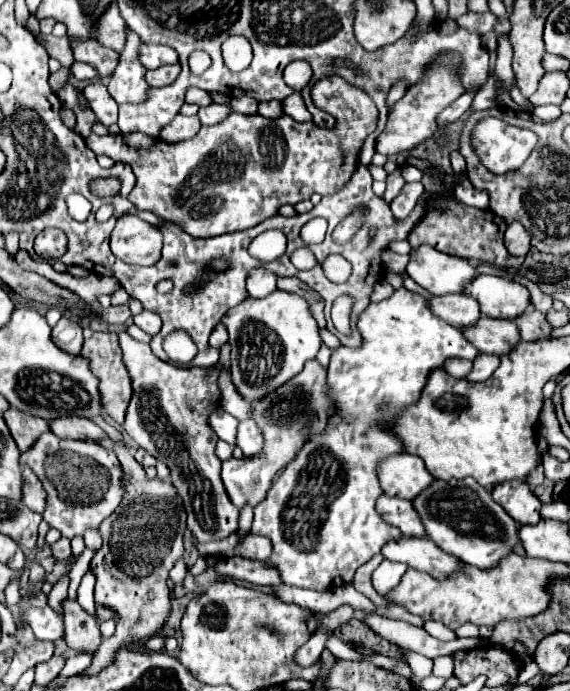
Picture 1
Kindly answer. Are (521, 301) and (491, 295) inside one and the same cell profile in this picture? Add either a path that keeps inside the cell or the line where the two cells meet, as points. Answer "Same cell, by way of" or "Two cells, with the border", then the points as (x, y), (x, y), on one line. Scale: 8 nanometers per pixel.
Same cell, by way of (506, 299)

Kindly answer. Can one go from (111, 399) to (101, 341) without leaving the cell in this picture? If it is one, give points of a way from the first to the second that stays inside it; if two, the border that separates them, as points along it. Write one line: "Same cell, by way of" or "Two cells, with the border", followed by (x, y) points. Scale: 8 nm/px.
Same cell, by way of (105, 370)

